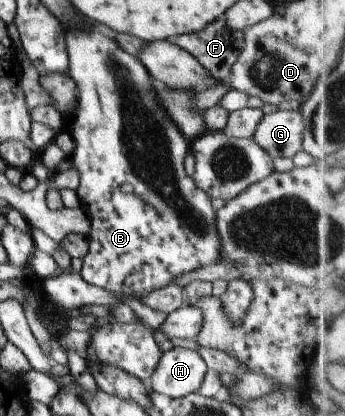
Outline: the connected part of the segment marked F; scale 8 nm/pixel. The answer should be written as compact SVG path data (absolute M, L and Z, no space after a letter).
M222 16L197 33L180 35L176 46L189 52L215 81L227 84L240 52L239 34L228 29Z

